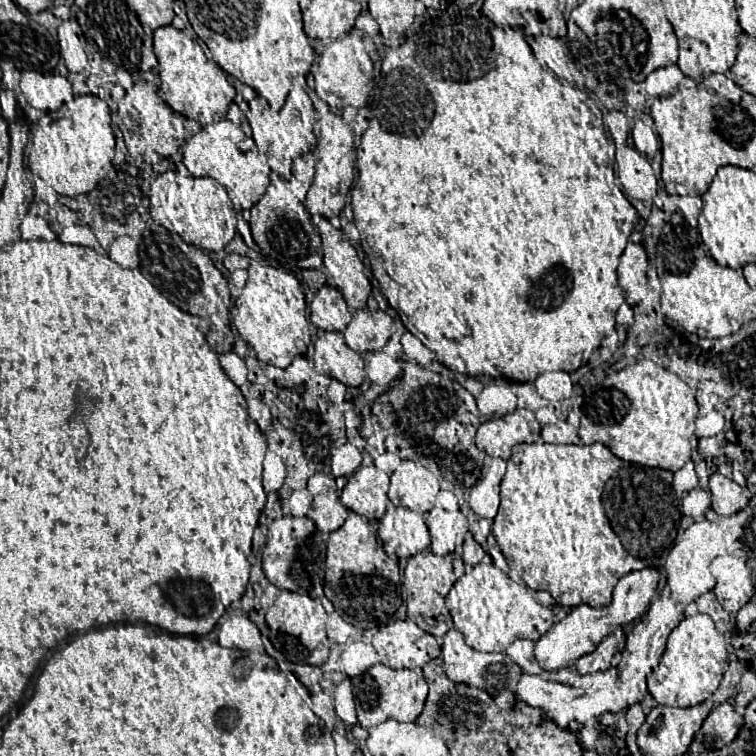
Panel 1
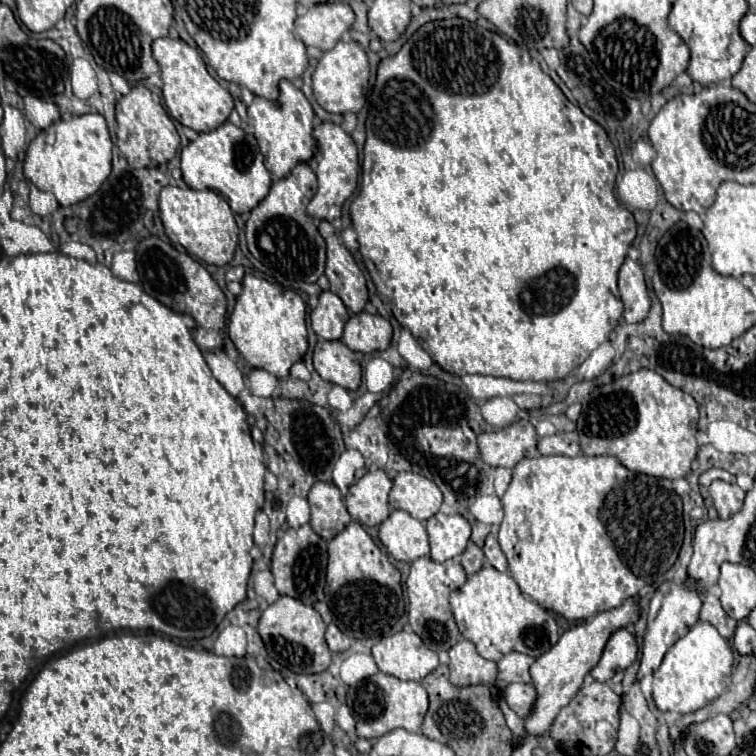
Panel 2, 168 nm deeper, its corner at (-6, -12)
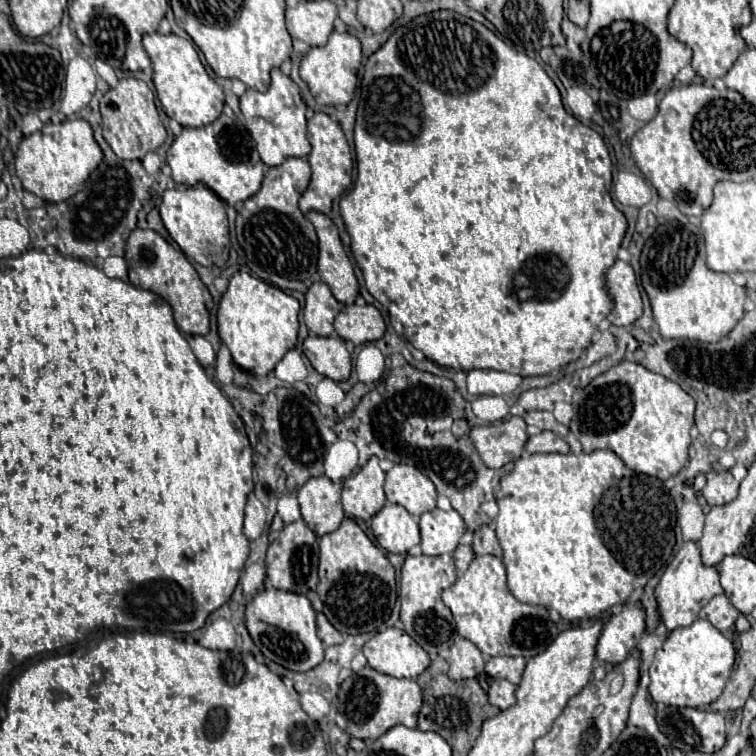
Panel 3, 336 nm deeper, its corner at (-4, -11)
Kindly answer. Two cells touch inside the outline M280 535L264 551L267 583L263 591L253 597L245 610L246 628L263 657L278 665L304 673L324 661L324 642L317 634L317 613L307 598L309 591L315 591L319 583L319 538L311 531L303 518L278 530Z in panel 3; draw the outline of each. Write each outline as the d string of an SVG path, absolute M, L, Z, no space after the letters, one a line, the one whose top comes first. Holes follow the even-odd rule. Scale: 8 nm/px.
M303 518L284 526L277 534L280 537L276 541L270 539L270 544L264 551L267 583L271 588L307 596L309 591L317 589L319 583L319 538L308 528Z
M266 586L253 597L245 610L246 628L263 657L278 665L304 673L324 661L324 642L317 634L317 613L307 596Z

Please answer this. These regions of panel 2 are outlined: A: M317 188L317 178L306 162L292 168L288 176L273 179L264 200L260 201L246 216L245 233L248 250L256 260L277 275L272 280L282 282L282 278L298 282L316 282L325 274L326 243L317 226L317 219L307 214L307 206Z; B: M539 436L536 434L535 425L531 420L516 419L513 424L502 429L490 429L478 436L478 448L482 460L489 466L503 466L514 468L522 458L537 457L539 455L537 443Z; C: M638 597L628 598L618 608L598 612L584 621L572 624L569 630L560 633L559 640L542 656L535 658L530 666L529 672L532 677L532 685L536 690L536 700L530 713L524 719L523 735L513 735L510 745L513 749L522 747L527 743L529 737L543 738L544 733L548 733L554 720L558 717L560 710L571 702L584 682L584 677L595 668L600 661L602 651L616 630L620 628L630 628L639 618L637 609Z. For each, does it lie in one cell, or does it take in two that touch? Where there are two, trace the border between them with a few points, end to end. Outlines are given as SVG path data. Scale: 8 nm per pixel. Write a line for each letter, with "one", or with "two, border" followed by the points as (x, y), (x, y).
A: one
B: one
C: one

